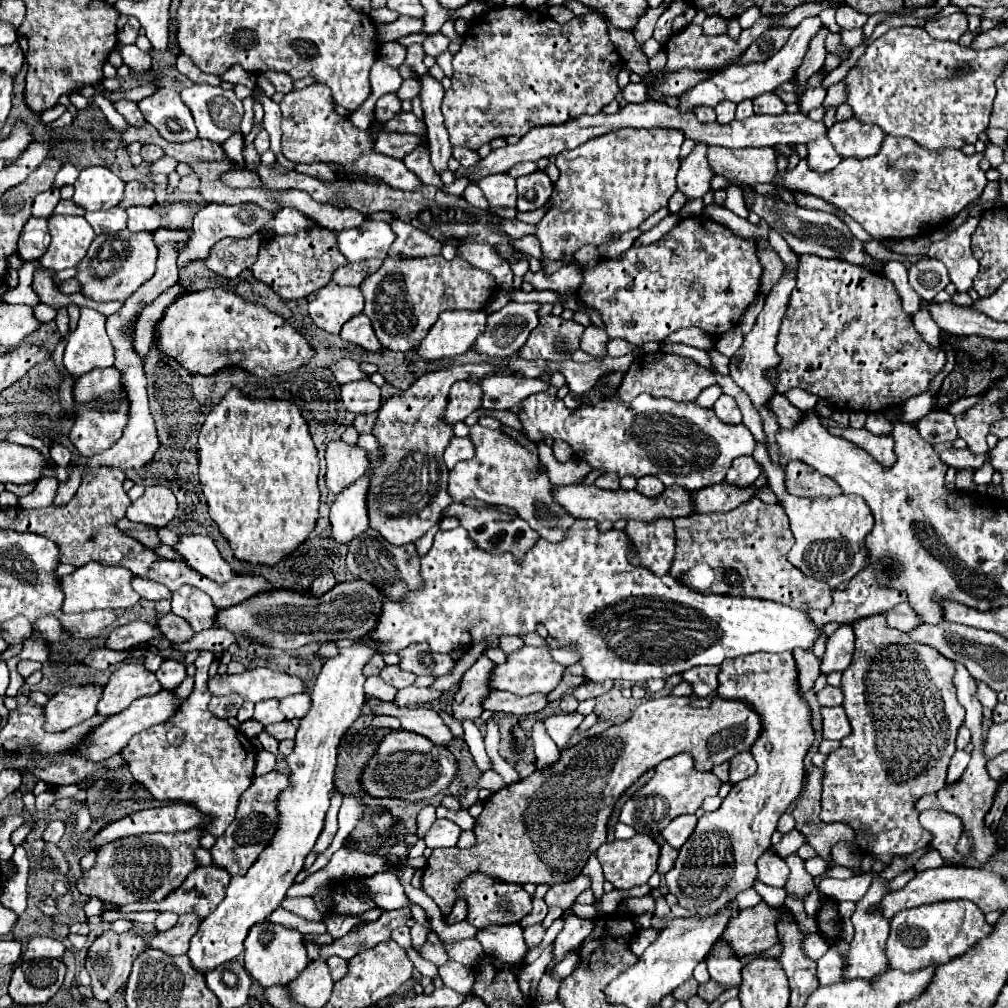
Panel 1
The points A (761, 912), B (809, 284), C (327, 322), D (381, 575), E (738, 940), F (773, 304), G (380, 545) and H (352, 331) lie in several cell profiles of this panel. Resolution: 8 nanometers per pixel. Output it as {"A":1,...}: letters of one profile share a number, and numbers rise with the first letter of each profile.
{"A":1,"B":2,"C":3,"D":4,"E":1,"F":5,"G":4,"H":6}

